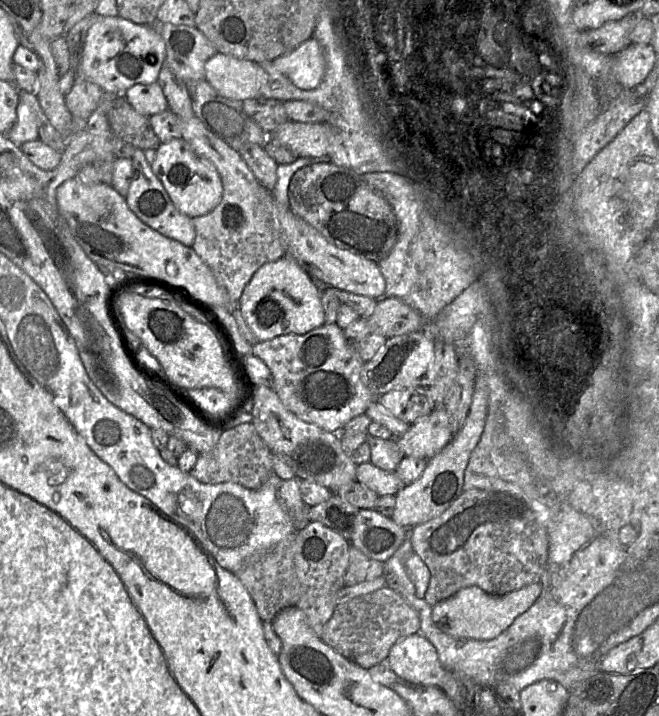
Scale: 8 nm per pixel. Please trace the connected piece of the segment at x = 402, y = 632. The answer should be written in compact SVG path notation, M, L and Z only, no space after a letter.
M383 587L336 606L319 638L336 652L364 669L384 661L400 639L420 632L417 611L396 590Z

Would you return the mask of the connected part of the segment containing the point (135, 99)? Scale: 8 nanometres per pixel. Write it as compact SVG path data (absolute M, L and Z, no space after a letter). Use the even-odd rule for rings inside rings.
M157 81L148 85L133 85L127 89L124 96L139 114L147 117L169 109L168 101Z

